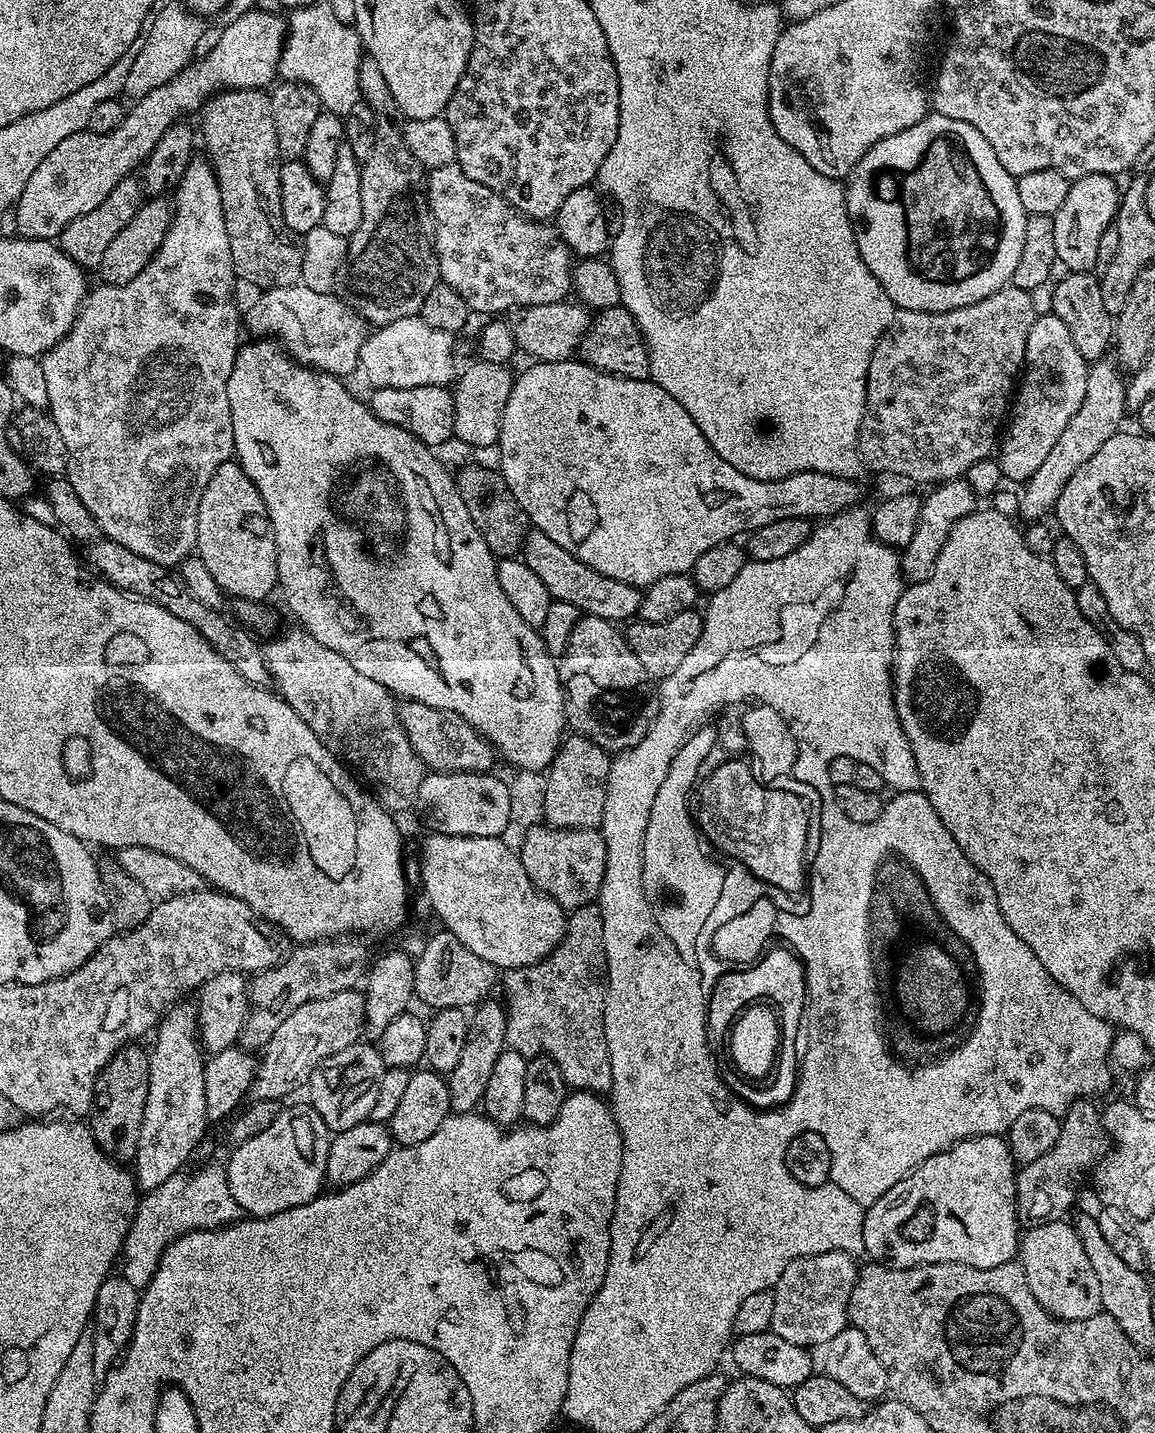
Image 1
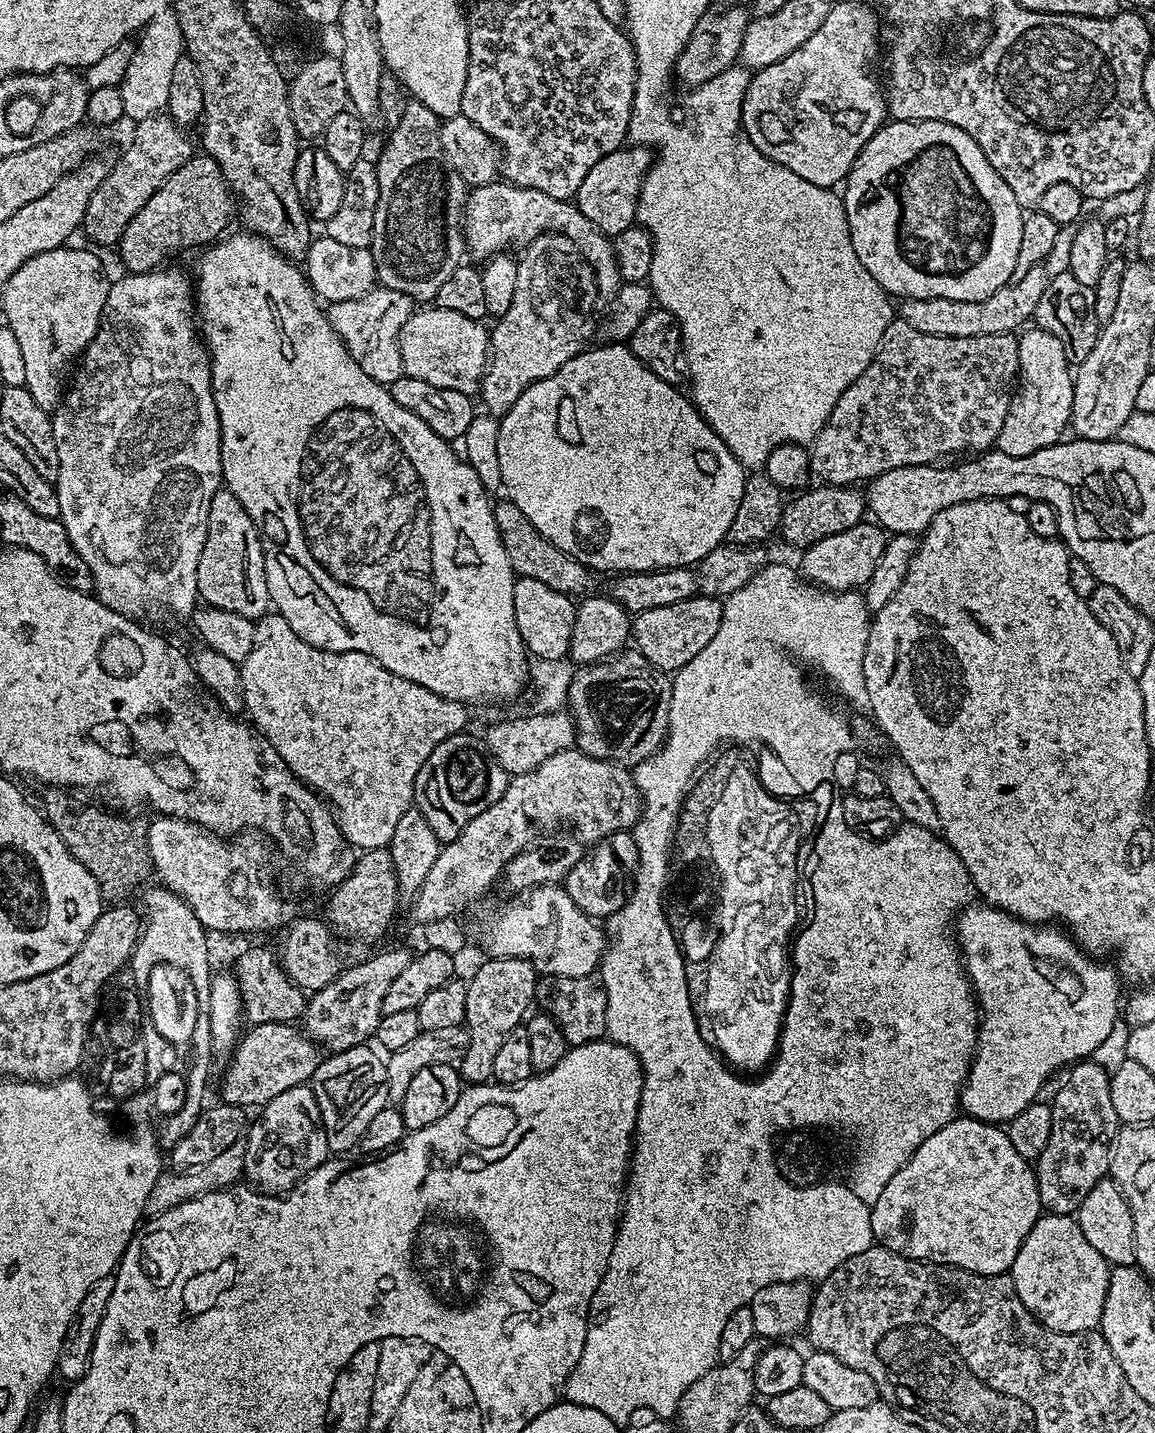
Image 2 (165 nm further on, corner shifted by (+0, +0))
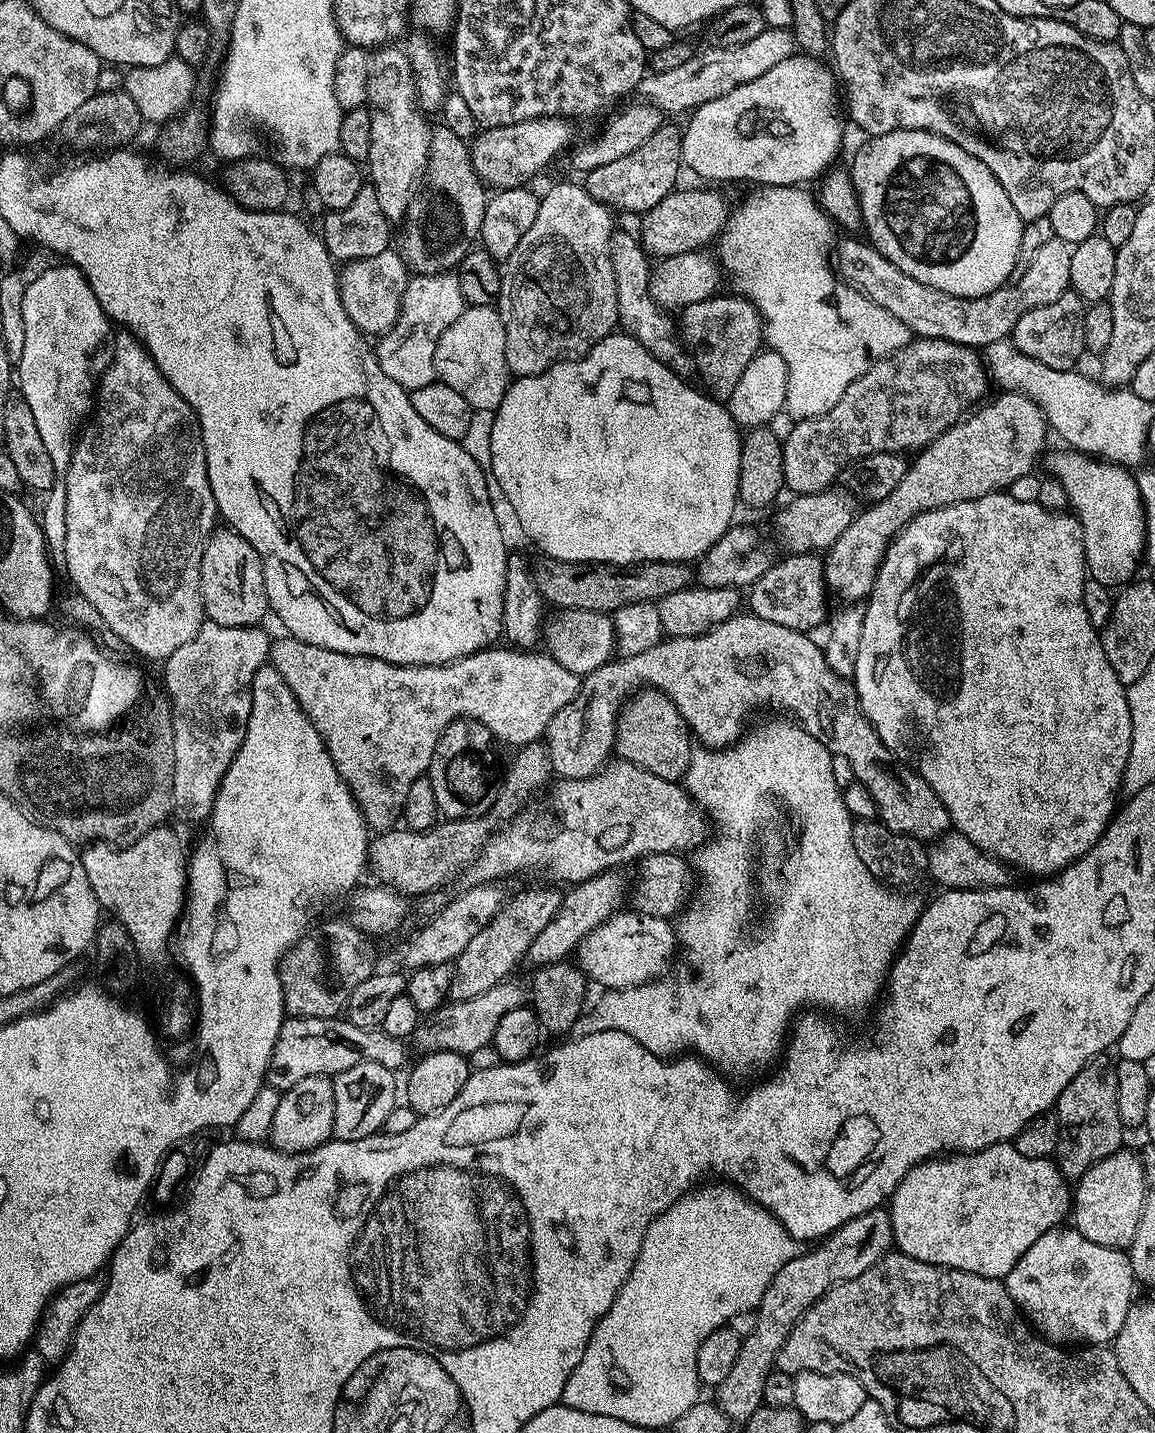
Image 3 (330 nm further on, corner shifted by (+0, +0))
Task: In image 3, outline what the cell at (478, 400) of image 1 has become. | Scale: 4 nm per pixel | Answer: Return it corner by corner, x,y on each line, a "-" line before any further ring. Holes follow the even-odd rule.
579,183
556,184
540,196
538,215
514,246
500,269
498,311
506,330
506,362
509,373
533,376
557,362
579,360
602,338
613,335
618,324
618,300
608,243
612,240
613,209
590,198

